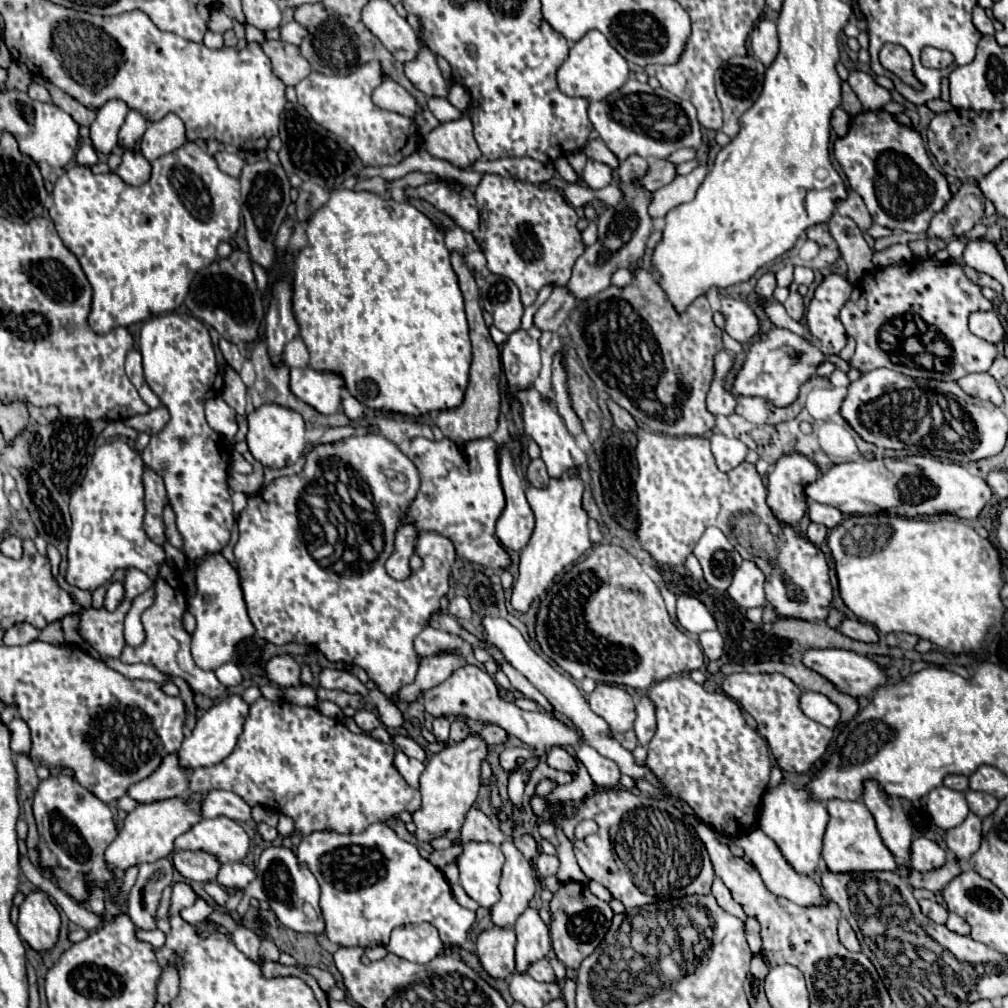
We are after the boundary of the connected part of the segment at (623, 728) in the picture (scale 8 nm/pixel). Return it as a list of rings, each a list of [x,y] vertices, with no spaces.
[[[598,683],[588,695],[588,703],[590,709],[600,715],[614,733],[626,733],[632,729],[636,719],[634,697],[624,687]]]

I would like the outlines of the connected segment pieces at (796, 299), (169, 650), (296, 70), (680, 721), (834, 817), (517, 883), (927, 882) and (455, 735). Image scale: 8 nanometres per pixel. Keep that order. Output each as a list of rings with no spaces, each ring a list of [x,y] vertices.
[[[796,283],[790,285],[790,295],[788,295],[788,299],[784,301],[784,307],[786,307],[786,311],[788,311],[788,315],[790,315],[792,319],[800,321],[802,315],[804,315],[804,303],[802,303],[802,295],[796,291],[796,287],[798,287]]]
[[[166,561],[160,565],[158,577],[152,583],[154,589],[154,603],[144,609],[142,613],[142,625],[144,625],[144,633],[146,639],[140,647],[130,647],[126,645],[120,661],[122,663],[146,663],[146,665],[154,665],[158,671],[166,673],[166,675],[178,675],[182,677],[194,691],[210,697],[210,699],[218,699],[226,693],[226,687],[216,679],[214,671],[202,671],[200,667],[196,667],[192,653],[190,653],[190,635],[186,633],[186,629],[182,627],[182,615],[186,611],[186,597],[182,593],[182,589],[176,585],[174,579],[180,579],[180,573],[176,571],[176,567],[168,565]]]
[[[266,41],[262,43],[264,53],[268,53],[272,63],[272,73],[284,85],[298,85],[304,77],[310,75],[310,63],[302,57],[298,45],[284,41]]]
[[[688,675],[670,677],[650,687],[648,695],[656,703],[658,729],[650,739],[646,767],[670,793],[684,799],[700,821],[724,833],[750,833],[758,827],[758,811],[762,793],[770,779],[770,751],[766,741],[746,725],[742,711],[734,699],[724,693],[708,693]]]
[[[830,799],[826,803],[830,821],[824,833],[822,857],[832,873],[862,873],[862,871],[896,871],[896,859],[882,843],[874,817],[862,801]]]
[[[504,841],[500,849],[506,863],[500,879],[502,899],[492,907],[492,923],[498,927],[512,927],[534,897],[536,873],[514,843]]]
[[[952,857],[952,859],[948,859],[948,863],[944,867],[928,871],[928,873],[920,873],[916,869],[910,869],[910,873],[908,873],[908,885],[912,889],[928,889],[932,893],[938,893],[958,873],[960,873],[960,865],[956,865],[956,859]]]
[[[456,717],[454,721],[452,721],[452,729],[450,729],[450,743],[456,743],[456,741],[462,741],[466,735],[470,733],[470,729],[468,729],[468,725],[466,725],[466,721],[464,719],[460,719],[460,717]]]

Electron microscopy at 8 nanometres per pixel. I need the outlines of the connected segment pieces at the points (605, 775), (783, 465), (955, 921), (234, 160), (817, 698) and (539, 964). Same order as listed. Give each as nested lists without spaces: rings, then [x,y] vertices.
[[[582,743],[576,751],[578,759],[584,763],[584,767],[588,769],[592,781],[596,783],[596,787],[600,789],[612,789],[618,787],[620,783],[620,769],[614,761],[602,757],[596,749],[592,749],[590,745]]]
[[[802,453],[784,455],[768,473],[768,505],[782,525],[798,525],[806,511],[804,485],[816,481],[818,467]]]
[[[950,913],[946,927],[948,927],[950,931],[958,933],[958,935],[970,935],[970,925],[968,925],[960,915],[956,915],[956,913]]]
[[[220,151],[220,153],[216,153],[214,159],[216,159],[218,167],[220,167],[224,173],[228,173],[230,177],[236,177],[236,179],[240,177],[242,167],[244,167],[244,163],[246,163],[242,157],[238,157],[236,153],[228,153],[228,151]]]
[[[804,691],[802,699],[800,699],[800,707],[802,707],[802,711],[810,719],[814,719],[814,721],[818,721],[818,723],[822,723],[822,725],[826,725],[830,729],[834,729],[840,723],[840,709],[838,709],[838,705],[832,703],[822,693]]]
[[[540,959],[540,961],[536,961],[536,965],[530,965],[528,975],[530,975],[530,977],[534,977],[536,981],[556,983],[556,977],[554,977],[554,971],[552,971],[552,967],[550,967],[548,959]]]

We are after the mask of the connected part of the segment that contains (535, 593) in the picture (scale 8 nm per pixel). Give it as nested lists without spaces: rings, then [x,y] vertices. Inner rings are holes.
[[[574,469],[566,471],[560,479],[550,479],[550,485],[544,489],[528,487],[526,499],[536,515],[536,527],[528,545],[520,551],[520,575],[512,585],[512,607],[520,613],[526,613],[530,605],[546,591],[552,579],[568,565],[576,563],[590,547],[588,539],[588,515],[582,507],[584,485]]]

